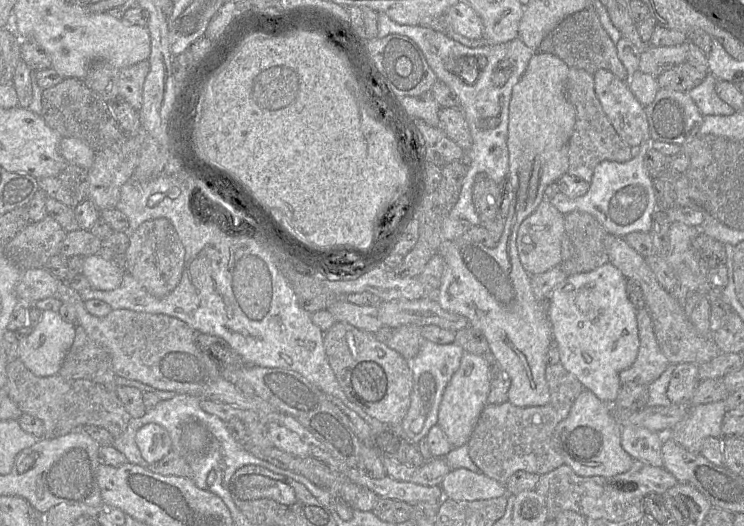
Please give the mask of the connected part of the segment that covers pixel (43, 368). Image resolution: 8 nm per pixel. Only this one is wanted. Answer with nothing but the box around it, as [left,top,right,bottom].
[18,311,74,376]

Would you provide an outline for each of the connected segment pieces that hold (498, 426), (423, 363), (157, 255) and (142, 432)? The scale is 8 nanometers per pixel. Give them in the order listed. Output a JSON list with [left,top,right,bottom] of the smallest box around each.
[[467,363,585,485],[394,338,463,447],[125,218,185,298],[135,423,172,464]]

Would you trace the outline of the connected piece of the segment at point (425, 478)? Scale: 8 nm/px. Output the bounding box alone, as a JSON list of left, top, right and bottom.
[381,457,451,486]

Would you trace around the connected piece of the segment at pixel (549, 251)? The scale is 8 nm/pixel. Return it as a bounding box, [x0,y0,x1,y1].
[517,199,565,276]

